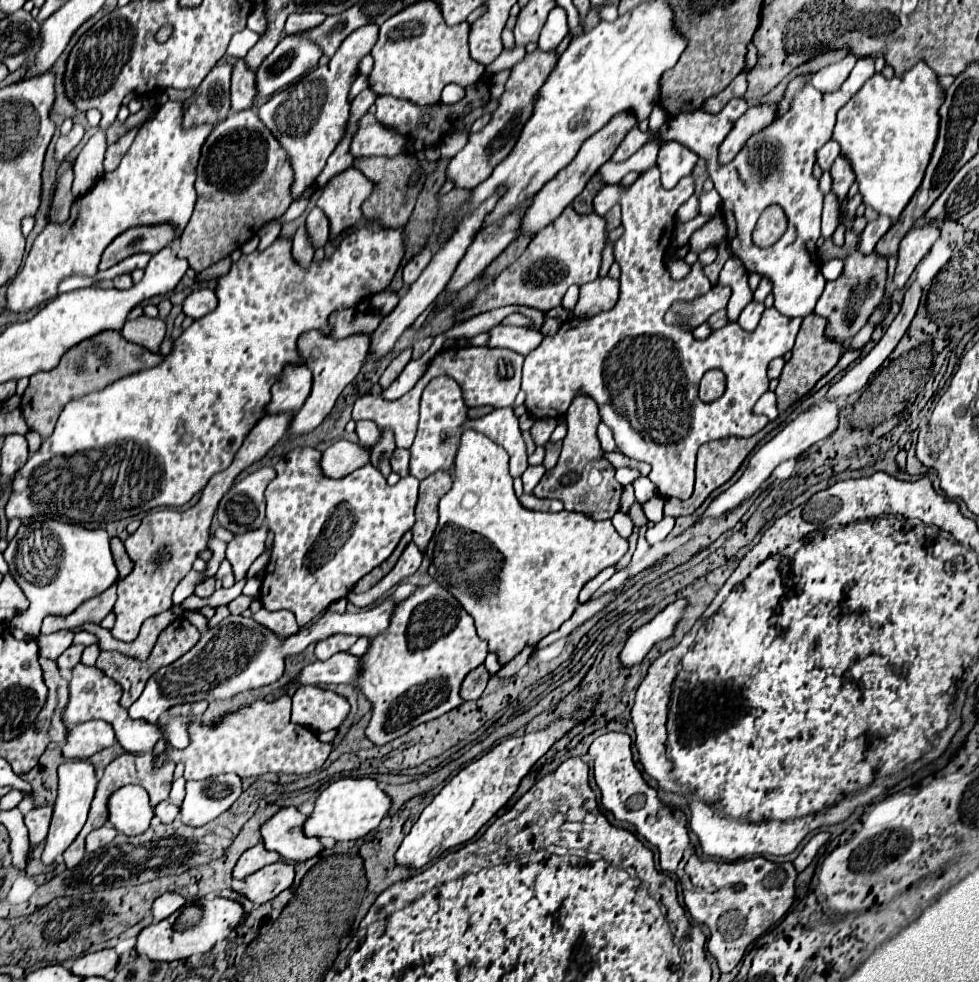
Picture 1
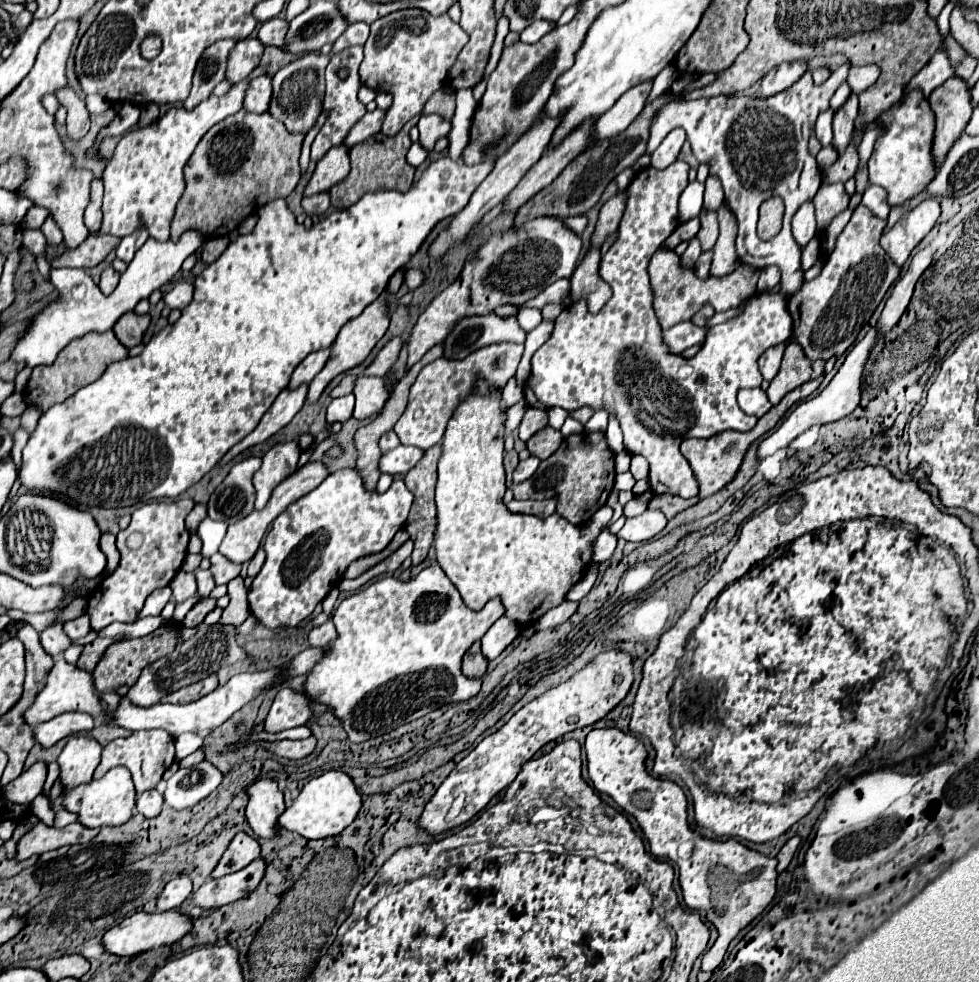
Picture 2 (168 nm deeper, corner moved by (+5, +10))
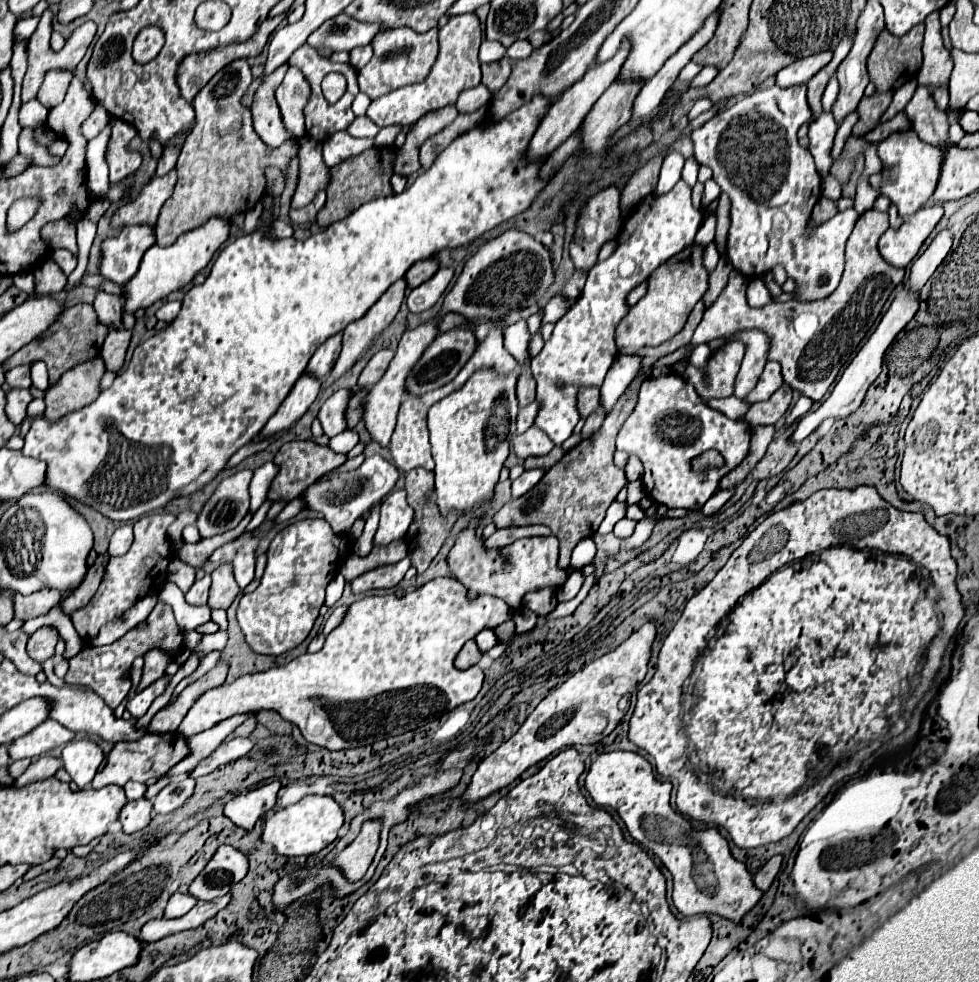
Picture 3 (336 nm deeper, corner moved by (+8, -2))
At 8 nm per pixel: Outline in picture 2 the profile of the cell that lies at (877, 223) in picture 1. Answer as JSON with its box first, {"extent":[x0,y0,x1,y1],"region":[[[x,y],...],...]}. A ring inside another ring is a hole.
{"extent":[862,186,890,218],"region":[[[868,186],[868,190],[862,196],[862,204],[876,216],[876,218],[888,218],[890,206],[886,204],[886,190],[880,186]]]}

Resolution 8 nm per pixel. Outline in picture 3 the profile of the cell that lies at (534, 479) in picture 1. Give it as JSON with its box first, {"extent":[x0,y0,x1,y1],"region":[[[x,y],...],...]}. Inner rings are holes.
{"extent":[513,468,545,498],"region":[[[533,468],[533,470],[523,472],[517,480],[513,480],[513,498],[519,498],[519,496],[527,494],[543,476],[545,476],[543,468]]]}

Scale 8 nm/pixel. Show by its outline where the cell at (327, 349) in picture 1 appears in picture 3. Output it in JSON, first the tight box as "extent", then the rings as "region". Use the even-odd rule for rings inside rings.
{"extent":[323,278,407,388],"region":[[[401,278],[399,282],[395,282],[395,286],[391,286],[391,290],[387,290],[387,294],[383,294],[383,298],[379,298],[379,302],[375,302],[375,306],[371,306],[371,310],[367,310],[363,318],[351,322],[343,330],[341,356],[335,362],[327,380],[323,382],[323,388],[333,384],[337,378],[341,378],[357,362],[361,352],[365,352],[373,344],[375,336],[379,336],[393,322],[403,302],[405,288],[407,288],[407,282],[405,278]]]}

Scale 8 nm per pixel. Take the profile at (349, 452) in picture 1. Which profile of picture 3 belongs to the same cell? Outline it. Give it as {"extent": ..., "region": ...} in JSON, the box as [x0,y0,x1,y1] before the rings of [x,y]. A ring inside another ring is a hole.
{"extent":[209,520,273,590],"region":[[[273,520],[263,522],[261,528],[257,528],[255,532],[243,534],[239,536],[235,542],[229,542],[221,548],[217,548],[209,560],[211,562],[231,562],[235,568],[235,580],[239,584],[239,588],[243,590],[255,576],[255,546],[261,540],[261,536],[273,526]]]}

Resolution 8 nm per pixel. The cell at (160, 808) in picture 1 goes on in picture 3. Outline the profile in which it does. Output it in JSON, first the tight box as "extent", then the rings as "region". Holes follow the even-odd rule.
{"extent":[119,798,153,834],"region":[[[145,798],[127,802],[123,806],[123,810],[119,812],[119,822],[123,824],[123,832],[133,834],[137,830],[143,830],[151,820],[151,808],[153,808],[153,804]]]}

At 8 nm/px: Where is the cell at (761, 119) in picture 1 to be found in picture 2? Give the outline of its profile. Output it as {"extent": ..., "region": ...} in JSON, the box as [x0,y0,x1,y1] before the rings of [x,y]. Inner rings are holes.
{"extent":[758,62,806,98],"region":[[[786,62],[782,66],[776,66],[776,70],[770,70],[770,74],[762,78],[758,96],[766,98],[776,92],[782,92],[784,88],[792,86],[804,72],[806,72],[806,62]]]}

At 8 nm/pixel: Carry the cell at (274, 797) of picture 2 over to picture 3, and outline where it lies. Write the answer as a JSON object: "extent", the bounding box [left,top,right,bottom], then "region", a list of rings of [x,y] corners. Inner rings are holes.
{"extent":[223,780,281,830],"region":[[[275,780],[271,784],[259,786],[255,790],[245,792],[245,794],[237,794],[225,804],[223,814],[233,824],[237,824],[245,830],[251,830],[255,826],[255,822],[275,806],[275,798],[277,798],[279,788],[281,788],[281,782]]]}

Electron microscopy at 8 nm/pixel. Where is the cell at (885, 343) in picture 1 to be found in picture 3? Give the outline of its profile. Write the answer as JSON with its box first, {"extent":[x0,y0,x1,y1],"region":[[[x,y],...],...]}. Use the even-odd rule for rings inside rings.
{"extent":[909,228,953,290],"region":[[[943,228],[933,238],[929,248],[911,266],[911,276],[909,276],[911,290],[921,290],[923,288],[923,284],[931,278],[931,274],[937,270],[937,266],[943,262],[943,258],[951,250],[951,242],[953,242],[953,236],[951,236],[949,228]]]}

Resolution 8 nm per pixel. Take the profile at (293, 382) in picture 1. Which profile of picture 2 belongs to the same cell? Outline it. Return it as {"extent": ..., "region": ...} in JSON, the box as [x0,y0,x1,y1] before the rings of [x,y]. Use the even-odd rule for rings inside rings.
{"extent":[286,350,330,388],"region":[[[318,350],[318,352],[312,352],[310,356],[306,356],[292,372],[292,378],[288,382],[286,388],[298,388],[302,384],[310,384],[314,380],[314,376],[324,368],[326,360],[328,360],[328,354],[330,350]]]}

